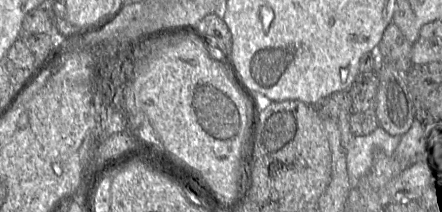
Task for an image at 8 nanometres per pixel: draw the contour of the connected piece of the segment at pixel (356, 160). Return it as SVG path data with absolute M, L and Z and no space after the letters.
M380 126L368 135L353 135L346 148L347 172L352 181L360 179L370 170L375 149L393 155L399 141L400 137L388 134Z

